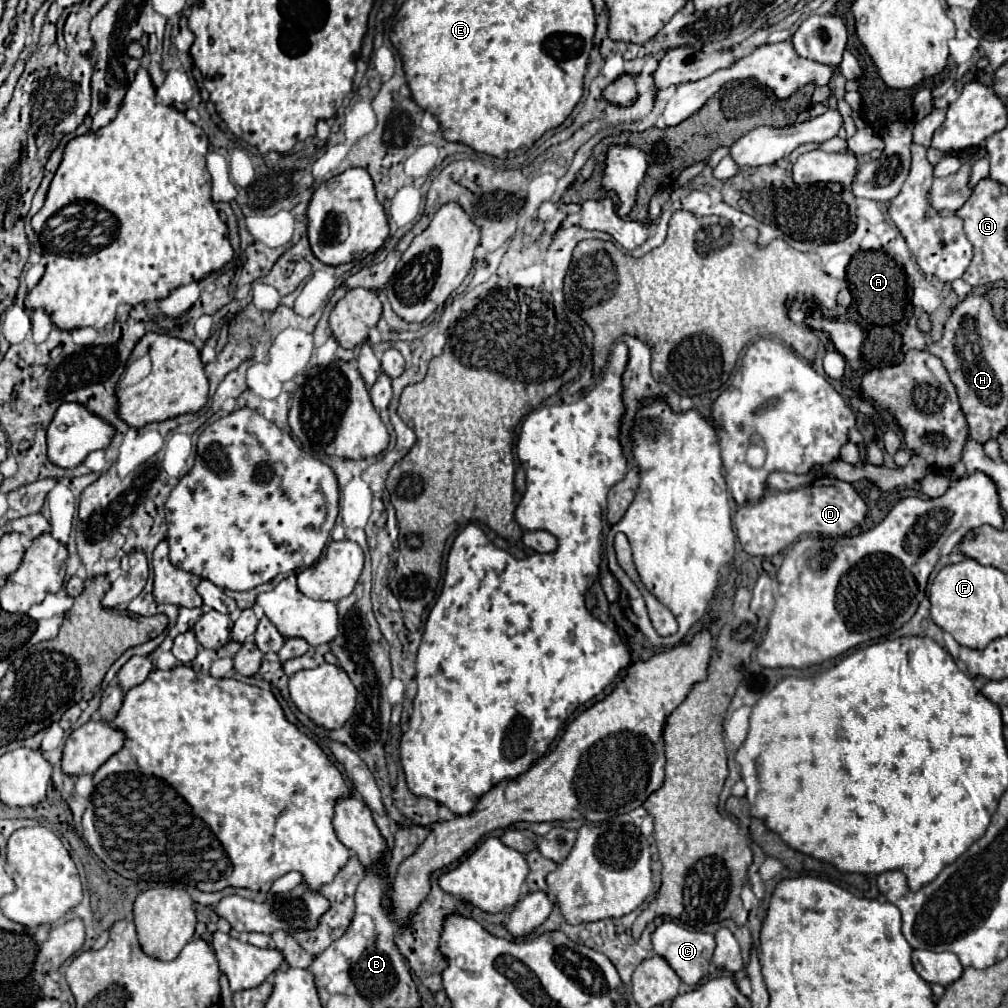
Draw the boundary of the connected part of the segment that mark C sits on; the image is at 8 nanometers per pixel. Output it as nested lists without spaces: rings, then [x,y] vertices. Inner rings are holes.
[[[669,920],[661,923],[653,935],[651,935],[651,945],[653,945],[653,953],[663,957],[669,967],[679,975],[679,979],[687,985],[697,985],[709,969],[709,961],[711,961],[711,953],[715,949],[715,939],[709,933],[703,933],[700,930],[693,929],[689,931],[683,924]]]

